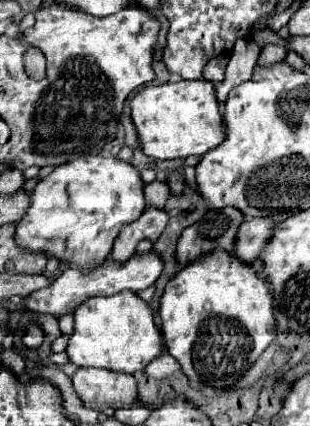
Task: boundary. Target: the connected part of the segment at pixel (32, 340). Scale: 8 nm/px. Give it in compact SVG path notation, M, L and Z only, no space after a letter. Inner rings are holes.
M31 324L31 326L27 328L27 332L23 334L21 342L23 342L27 348L37 348L37 346L41 346L41 342L43 342L43 332L39 330L37 324Z

